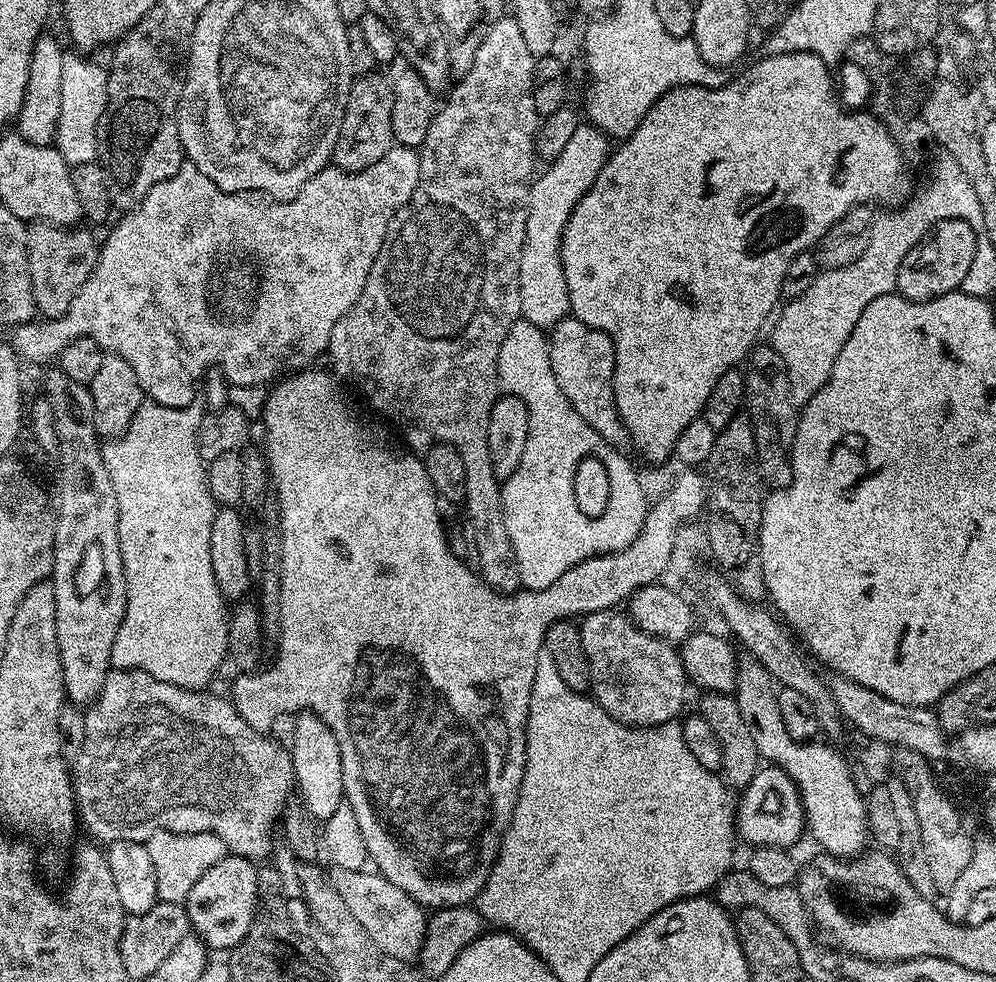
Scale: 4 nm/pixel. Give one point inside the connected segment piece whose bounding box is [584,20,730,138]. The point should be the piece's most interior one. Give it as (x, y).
(628, 70)

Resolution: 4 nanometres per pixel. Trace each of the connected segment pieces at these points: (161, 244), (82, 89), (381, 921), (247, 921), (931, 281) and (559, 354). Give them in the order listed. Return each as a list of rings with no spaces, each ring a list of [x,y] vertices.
[[[393,146],[382,158],[378,158],[378,162],[374,162],[374,166],[366,166],[366,170],[361,172],[343,172],[340,168],[329,166],[323,168],[318,174],[314,174],[314,178],[310,178],[310,182],[306,182],[306,186],[302,186],[300,193],[292,200],[281,200],[279,202],[264,202],[268,204],[255,204],[255,199],[249,198],[244,194],[234,192],[224,192],[214,182],[210,182],[210,178],[206,178],[206,174],[202,174],[202,170],[198,170],[198,166],[194,166],[191,162],[185,162],[180,165],[178,174],[174,174],[166,182],[158,182],[158,186],[154,186],[154,190],[150,190],[142,198],[142,202],[137,204],[134,210],[128,210],[123,213],[124,216],[116,225],[111,225],[112,233],[100,244],[100,256],[96,259],[94,270],[90,274],[90,278],[86,278],[86,282],[82,282],[82,290],[78,290],[78,294],[74,294],[74,302],[70,302],[70,310],[66,310],[66,314],[61,316],[53,316],[51,318],[36,318],[26,324],[17,324],[11,329],[12,340],[10,339],[10,347],[21,361],[29,360],[32,364],[44,364],[47,360],[55,361],[59,357],[62,350],[66,350],[66,346],[70,346],[70,342],[74,342],[74,338],[82,338],[89,336],[94,338],[94,342],[98,342],[98,346],[103,348],[105,353],[113,356],[121,356],[126,358],[126,362],[130,362],[134,374],[138,374],[138,382],[140,389],[143,390],[145,397],[153,404],[161,404],[162,406],[170,406],[171,408],[183,408],[186,403],[186,395],[184,396],[184,384],[192,384],[196,379],[199,381],[209,370],[219,370],[229,385],[251,386],[252,384],[267,385],[268,380],[275,381],[277,378],[283,377],[285,374],[291,374],[301,371],[313,362],[319,356],[323,357],[328,351],[328,343],[330,342],[330,334],[334,334],[334,326],[338,326],[338,318],[342,318],[350,310],[350,306],[354,306],[354,302],[358,302],[358,294],[362,294],[362,286],[366,286],[366,278],[370,274],[370,266],[374,266],[374,258],[378,258],[378,254],[384,245],[384,239],[388,233],[390,222],[394,218],[394,214],[398,210],[402,210],[402,206],[406,206],[406,202],[410,198],[410,194],[414,194],[414,190],[418,186],[418,170],[420,169],[420,153],[414,148],[402,148]]]
[[[66,54],[62,58],[62,110],[58,114],[58,130],[54,146],[70,166],[90,164],[97,159],[96,128],[108,101],[108,73],[102,67]]]
[[[332,868],[330,879],[342,902],[346,902],[350,914],[354,914],[354,918],[358,918],[358,922],[365,928],[366,934],[374,938],[374,946],[378,946],[378,950],[390,954],[390,958],[405,962],[415,961],[419,957],[428,922],[425,909],[414,902],[406,890],[398,890],[394,882],[375,870]]]
[[[225,854],[221,860],[214,862],[214,866],[210,866],[210,870],[206,870],[206,874],[202,874],[202,878],[198,878],[198,882],[194,882],[194,890],[190,890],[186,901],[188,923],[191,931],[203,940],[209,949],[225,948],[225,950],[231,950],[242,942],[242,938],[246,938],[252,920],[256,916],[258,903],[257,871],[257,865],[253,861],[247,860],[246,857]]]
[[[939,220],[932,226],[922,239],[902,258],[902,266],[898,266],[898,278],[896,279],[896,292],[908,300],[933,300],[939,296],[945,296],[957,291],[960,284],[972,275],[972,263],[974,262],[974,250],[976,249],[976,235],[974,230],[966,222],[961,220]]]
[[[569,314],[559,320],[548,337],[550,366],[562,394],[570,400],[586,424],[613,447],[625,447],[630,437],[618,414],[613,392],[613,374],[616,365],[616,351],[612,339],[602,330],[586,326],[586,322]]]

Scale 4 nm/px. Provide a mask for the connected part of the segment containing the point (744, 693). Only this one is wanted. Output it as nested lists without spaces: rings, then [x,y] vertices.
[[[745,655],[739,661],[740,670],[736,679],[735,697],[738,714],[746,722],[749,733],[758,746],[761,757],[769,765],[777,766],[790,774],[800,791],[804,803],[804,817],[807,831],[821,844],[829,855],[854,856],[869,843],[868,806],[865,797],[854,788],[849,761],[844,761],[828,744],[805,742],[790,738],[782,723],[776,697],[778,685],[772,676],[754,659]]]

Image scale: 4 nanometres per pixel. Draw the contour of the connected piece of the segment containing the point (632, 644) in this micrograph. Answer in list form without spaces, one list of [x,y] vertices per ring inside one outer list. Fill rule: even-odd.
[[[614,608],[583,617],[579,625],[582,650],[586,650],[586,658],[590,662],[590,692],[596,703],[602,706],[602,710],[610,714],[610,718],[629,724],[631,728],[653,728],[659,724],[673,723],[685,711],[684,695],[687,694],[688,688],[690,689],[690,681],[684,672],[679,651],[667,640],[646,634],[633,622],[631,616]]]

